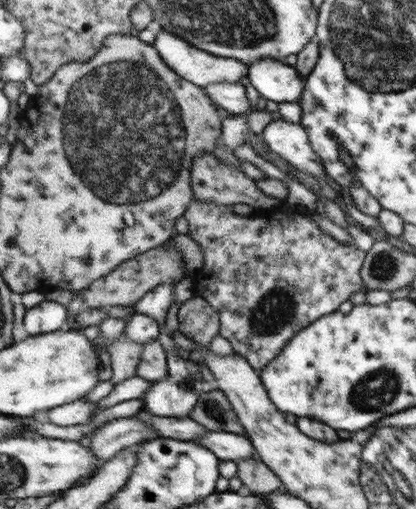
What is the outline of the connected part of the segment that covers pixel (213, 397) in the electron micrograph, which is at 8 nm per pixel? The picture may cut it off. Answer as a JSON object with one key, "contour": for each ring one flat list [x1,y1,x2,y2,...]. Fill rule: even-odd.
{"contour":[[198,389,198,400,189,417,210,431,246,435,232,403,220,389]]}

